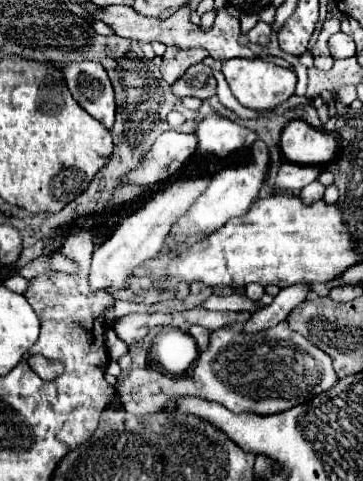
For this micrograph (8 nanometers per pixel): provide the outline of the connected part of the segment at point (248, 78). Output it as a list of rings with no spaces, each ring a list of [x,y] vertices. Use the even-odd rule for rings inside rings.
[[[227,59],[223,61],[223,75],[229,83],[231,93],[235,95],[235,99],[255,111],[271,111],[275,109],[279,103],[287,101],[297,85],[297,75],[291,69],[279,67],[275,63],[269,61],[249,61],[249,59]]]

